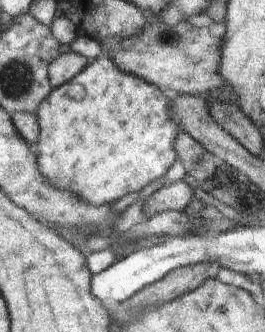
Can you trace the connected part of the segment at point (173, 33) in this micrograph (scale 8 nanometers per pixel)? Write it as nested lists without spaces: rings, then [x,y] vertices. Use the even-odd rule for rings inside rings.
[[[153,16],[145,22],[143,30],[131,38],[105,38],[99,39],[98,43],[107,49],[109,58],[121,72],[154,84],[163,94],[200,95],[229,86],[219,74],[223,40],[210,28],[193,26],[187,19],[170,26],[160,17]]]

